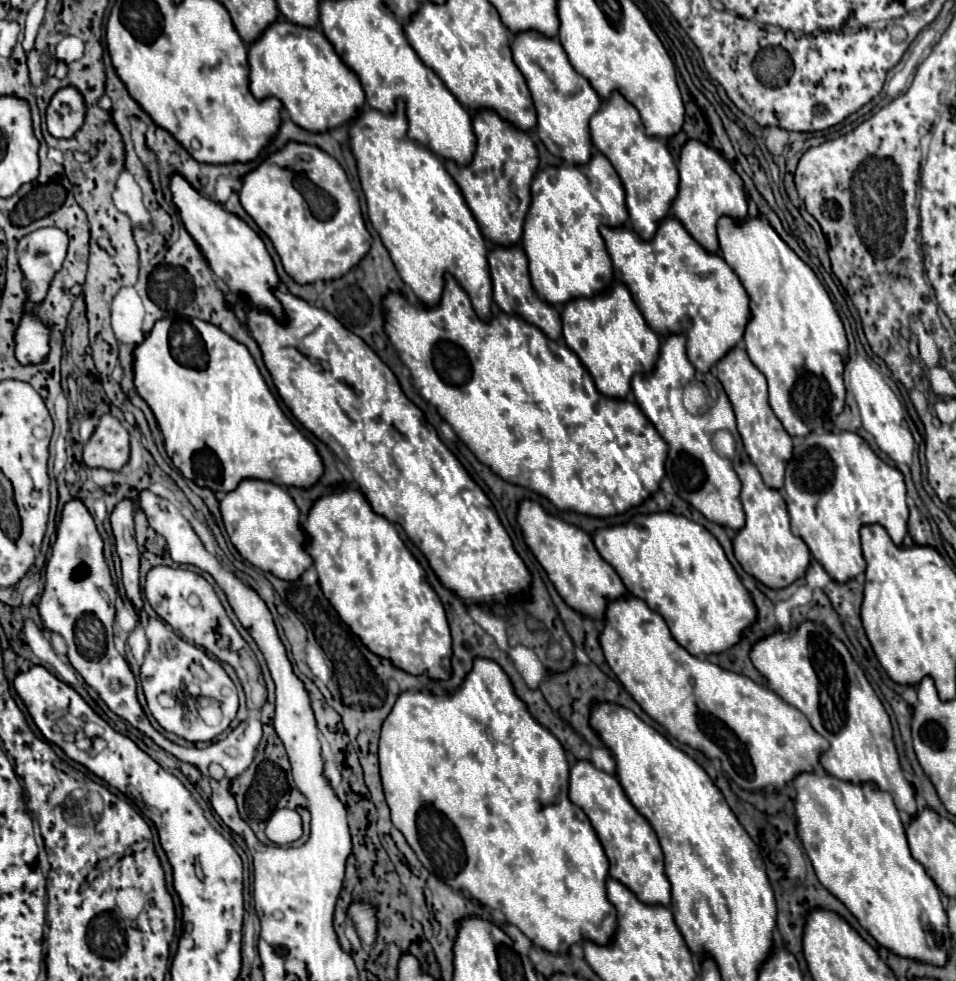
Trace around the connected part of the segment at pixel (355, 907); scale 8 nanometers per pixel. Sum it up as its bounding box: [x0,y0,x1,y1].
[348,903,376,945]

